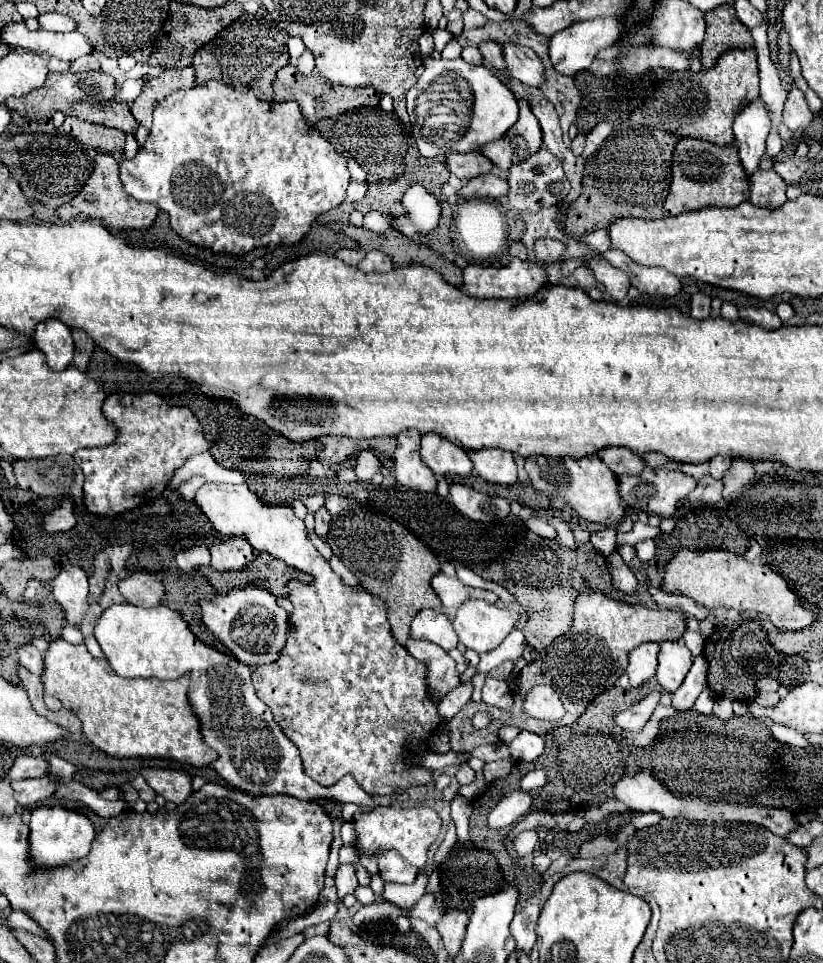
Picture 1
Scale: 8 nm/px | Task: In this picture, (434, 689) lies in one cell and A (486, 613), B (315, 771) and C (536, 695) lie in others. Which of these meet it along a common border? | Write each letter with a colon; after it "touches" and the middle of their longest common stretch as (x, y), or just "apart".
A: apart
B: touches (426, 673)
C: apart

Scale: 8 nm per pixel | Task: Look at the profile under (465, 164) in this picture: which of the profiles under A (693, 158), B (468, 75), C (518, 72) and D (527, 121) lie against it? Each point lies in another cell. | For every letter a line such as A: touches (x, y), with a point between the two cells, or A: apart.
A: apart
B: touches (463, 152)
C: apart
D: touches (487, 157)

